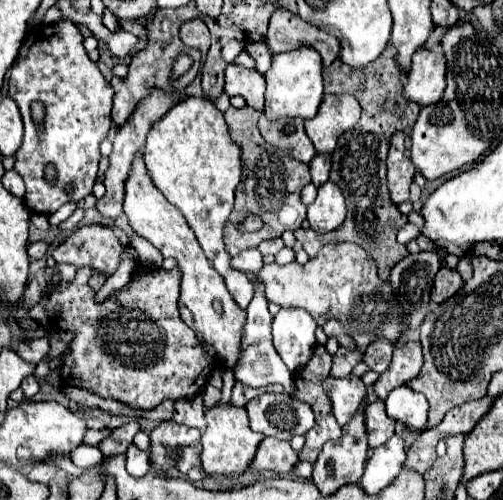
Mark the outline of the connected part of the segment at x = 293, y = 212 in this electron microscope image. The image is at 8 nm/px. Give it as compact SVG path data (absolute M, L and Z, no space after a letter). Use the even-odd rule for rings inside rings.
M229 107L225 111L225 121L229 125L231 137L241 145L241 159L243 159L243 175L241 175L241 183L235 191L233 215L229 217L229 223L225 227L225 245L227 245L227 251L231 257L235 257L241 249L257 247L261 241L281 237L281 233L287 229L295 231L297 227L301 227L301 223L307 215L307 209L303 207L299 193L307 183L311 183L309 167L305 163L285 155L283 151L275 149L273 145L265 143L265 139L261 137L261 133L257 129L259 117L261 117L261 111L255 111L251 107L243 107L243 109ZM251 213L255 213L263 219L263 227L253 233L241 231L239 229L241 221Z

